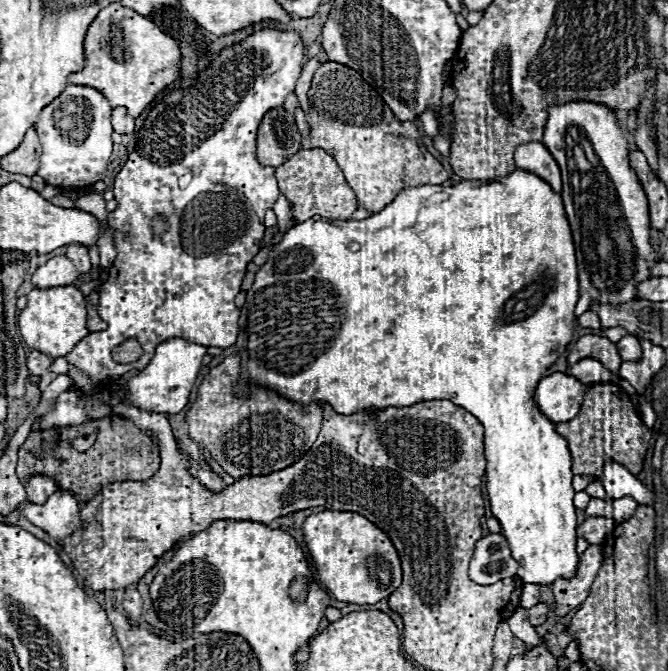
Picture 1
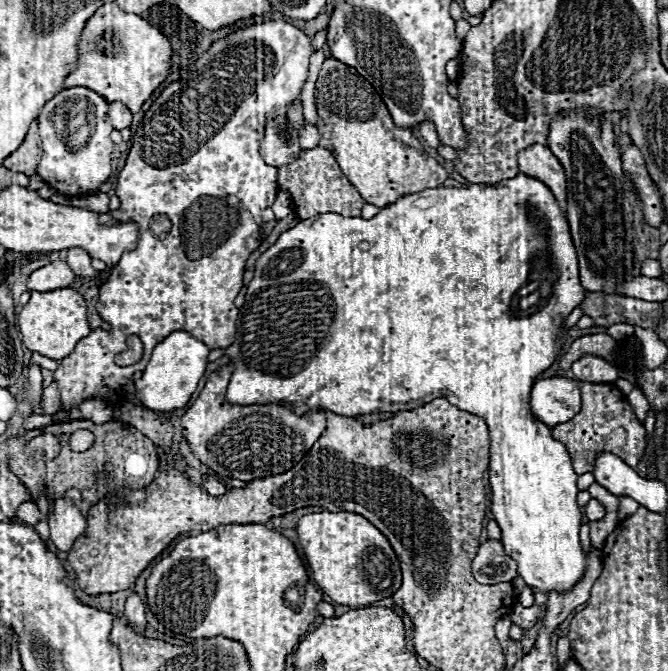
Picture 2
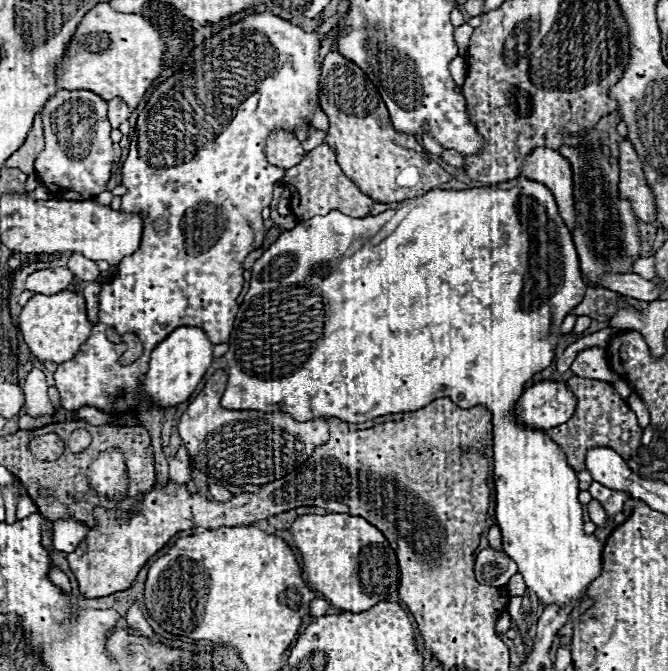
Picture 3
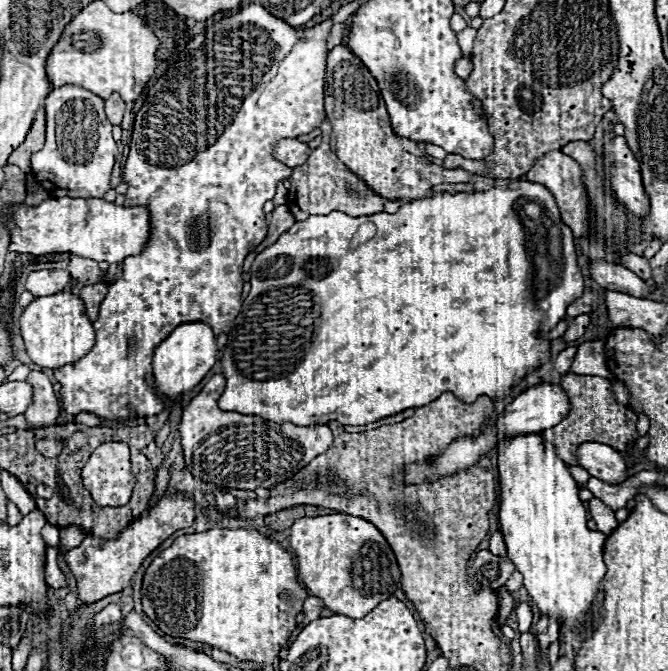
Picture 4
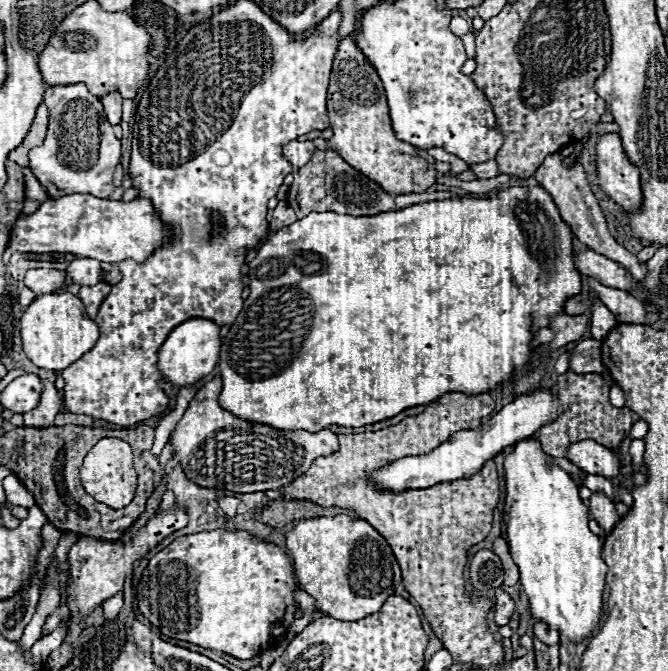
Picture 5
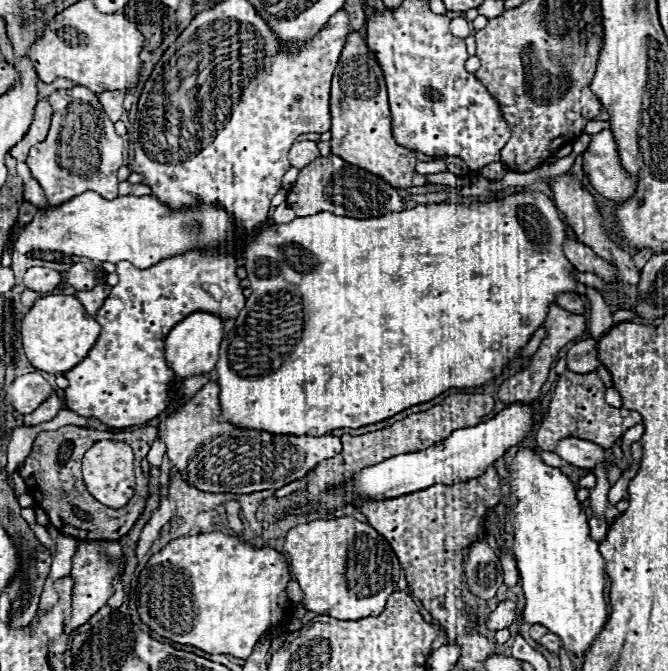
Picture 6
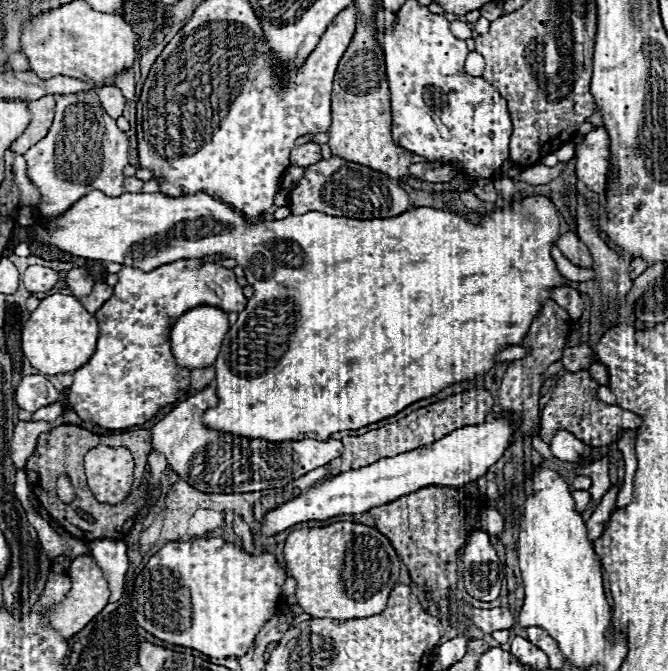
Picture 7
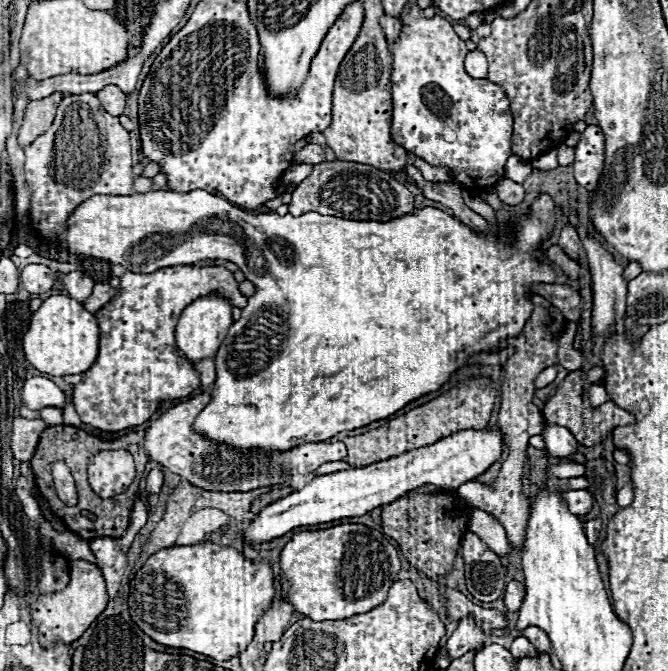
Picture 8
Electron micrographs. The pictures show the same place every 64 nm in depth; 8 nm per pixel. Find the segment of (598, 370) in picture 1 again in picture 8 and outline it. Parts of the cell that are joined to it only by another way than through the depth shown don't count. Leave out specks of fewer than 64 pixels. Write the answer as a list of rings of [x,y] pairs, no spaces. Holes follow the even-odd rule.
[[[566,322],[564,332],[560,336],[560,344],[558,344],[558,364],[564,366],[568,372],[572,372],[576,368],[582,368],[582,364],[586,362],[582,352],[572,348],[574,334],[576,334],[576,324],[574,322]]]

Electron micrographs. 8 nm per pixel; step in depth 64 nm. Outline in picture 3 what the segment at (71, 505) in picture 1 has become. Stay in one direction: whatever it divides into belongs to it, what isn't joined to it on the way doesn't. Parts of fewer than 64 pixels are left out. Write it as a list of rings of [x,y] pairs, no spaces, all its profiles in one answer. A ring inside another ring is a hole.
[[[28,494],[18,496],[18,518],[22,520],[22,518],[34,514],[34,512],[38,512],[38,508],[36,508],[36,504],[32,502],[32,498],[30,498]],[[56,520],[52,522],[52,528],[54,528],[54,538],[52,538],[54,548],[66,554],[74,552],[80,540],[84,540],[84,536],[88,534],[88,526],[76,520]]]

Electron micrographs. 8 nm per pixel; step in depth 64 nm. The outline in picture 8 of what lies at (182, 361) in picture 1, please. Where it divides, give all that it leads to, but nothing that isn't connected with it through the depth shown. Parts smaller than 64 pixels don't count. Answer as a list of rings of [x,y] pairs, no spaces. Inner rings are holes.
[[[218,292],[200,296],[198,300],[194,300],[182,312],[182,316],[178,320],[178,326],[176,326],[176,344],[190,362],[210,358],[210,356],[216,354],[218,346],[222,344],[222,340],[228,334],[228,328],[232,324],[234,324],[234,320],[232,320],[232,304],[228,302],[226,296],[222,296]]]

